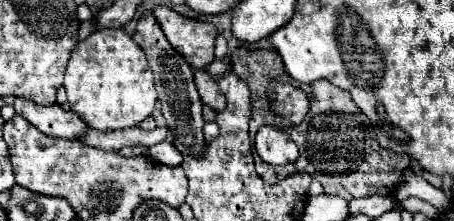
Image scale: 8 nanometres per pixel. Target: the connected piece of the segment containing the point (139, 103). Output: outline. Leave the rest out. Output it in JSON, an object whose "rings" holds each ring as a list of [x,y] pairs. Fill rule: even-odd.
{"rings":[[[102,28],[78,42],[70,54],[64,88],[72,112],[76,112],[88,128],[124,130],[138,126],[154,110],[156,90],[152,70],[140,46],[122,28]]]}

